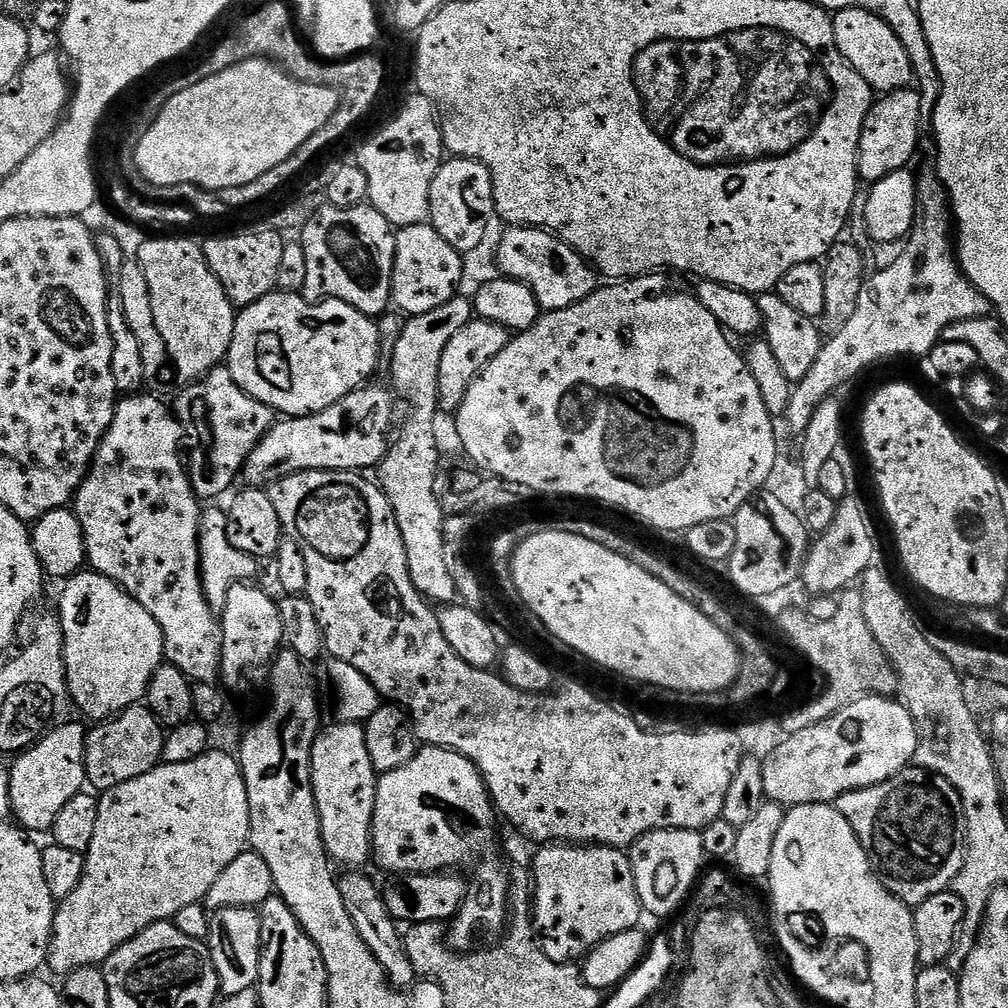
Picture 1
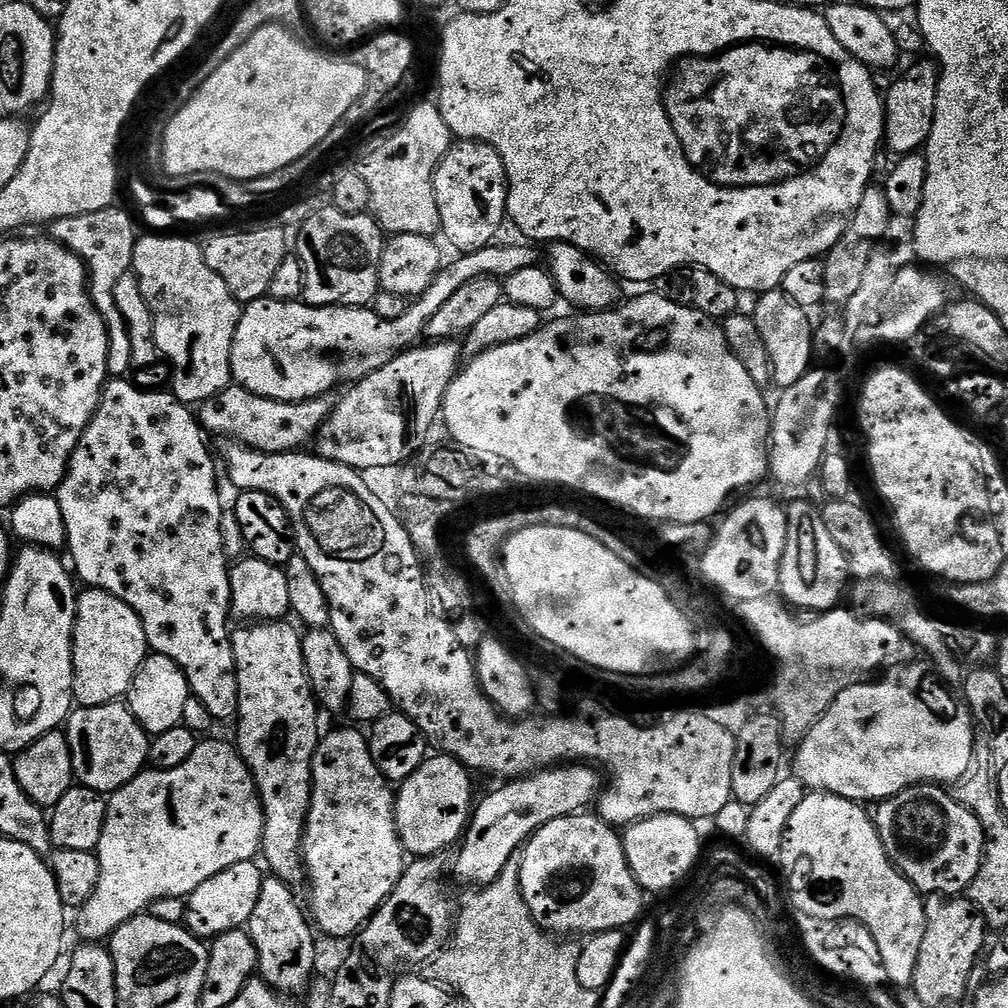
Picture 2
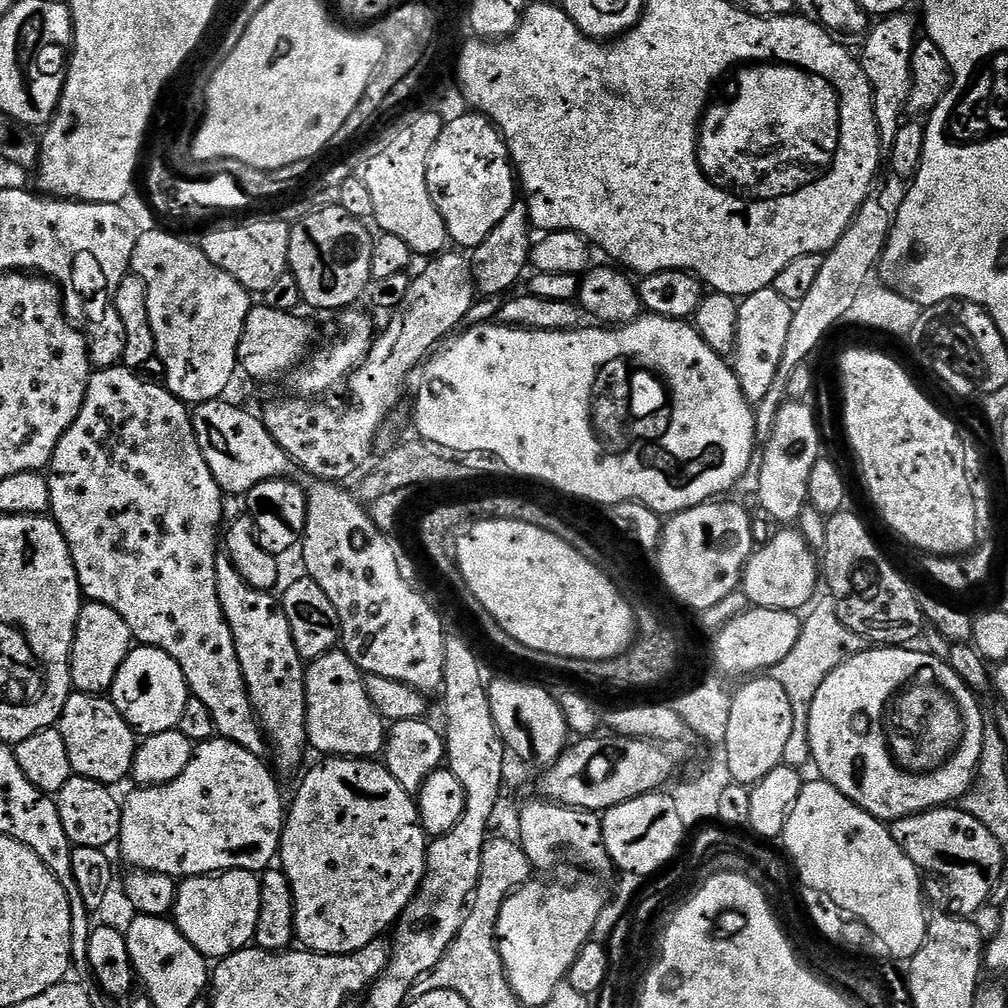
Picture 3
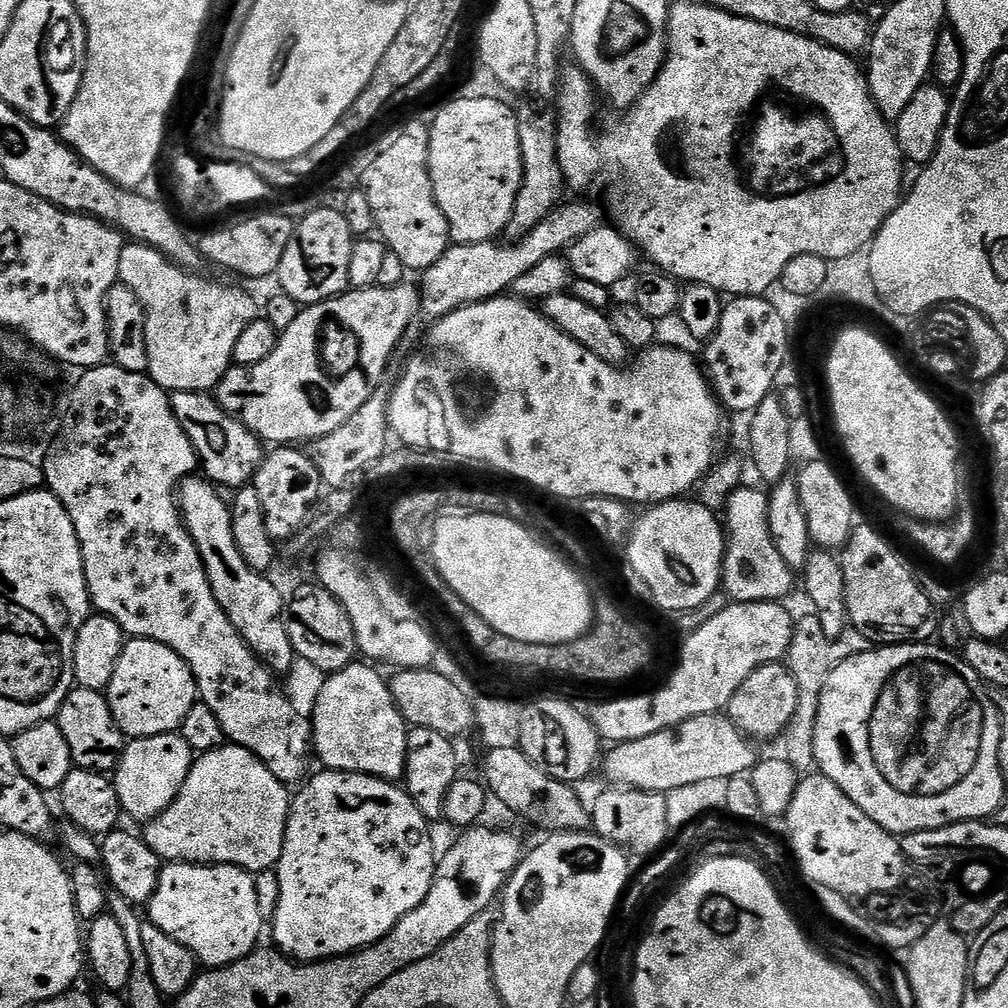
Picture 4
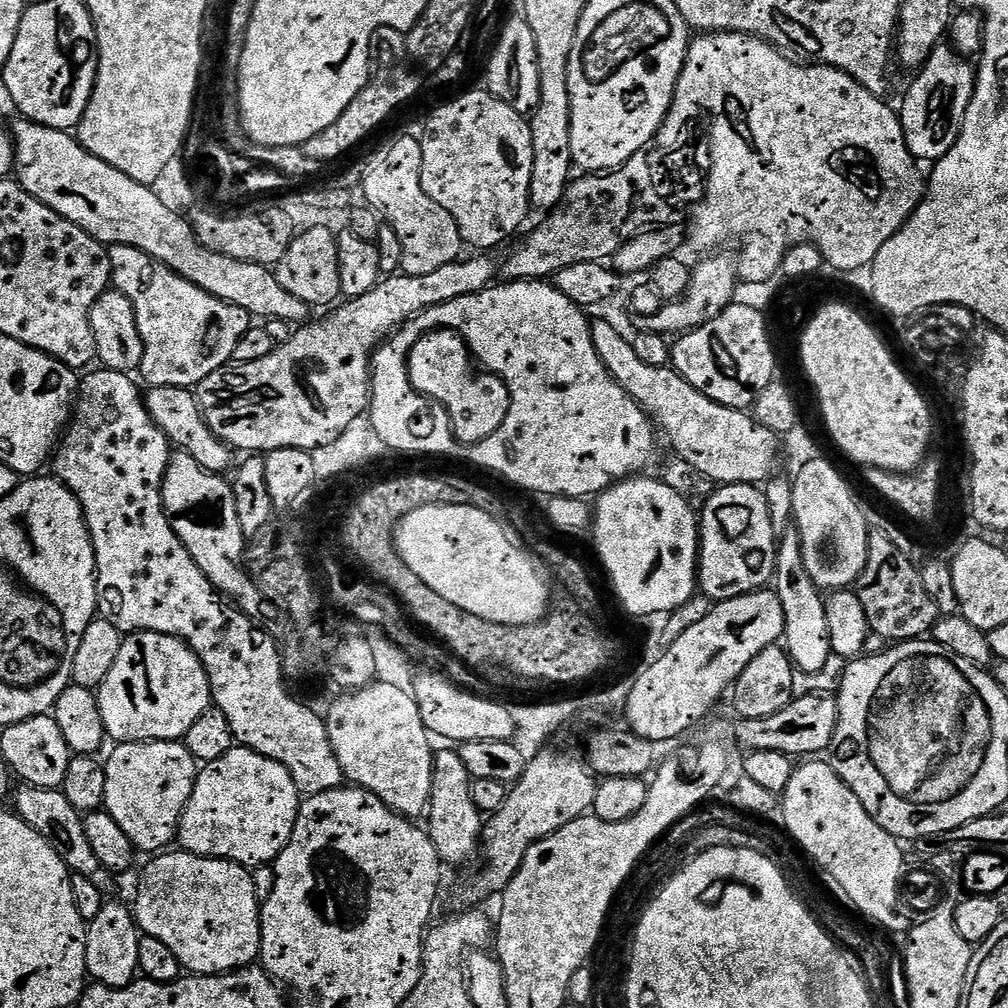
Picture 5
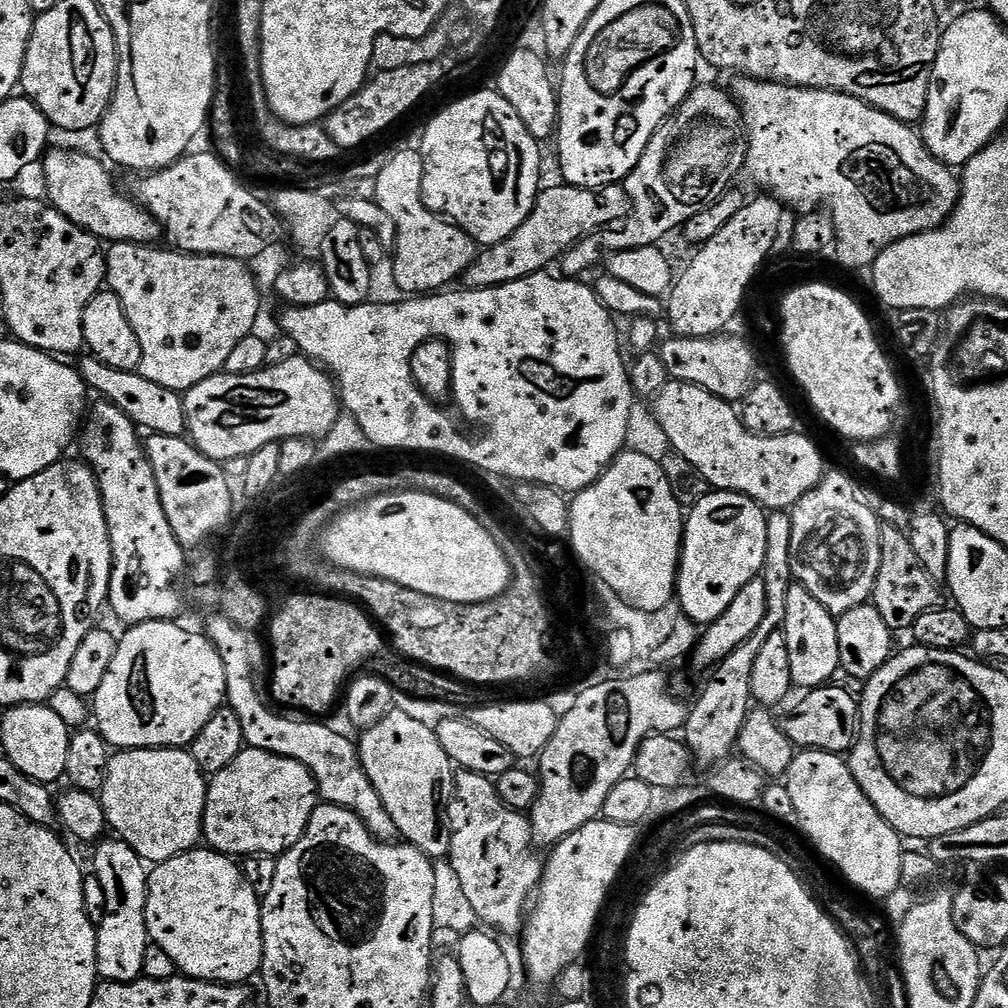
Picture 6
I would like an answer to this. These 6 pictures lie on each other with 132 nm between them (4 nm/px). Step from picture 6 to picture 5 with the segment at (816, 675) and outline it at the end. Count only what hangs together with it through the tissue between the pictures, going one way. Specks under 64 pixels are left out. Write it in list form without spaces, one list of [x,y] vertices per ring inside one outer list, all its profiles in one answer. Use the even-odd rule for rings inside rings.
[[[794,530],[785,532],[788,533],[785,536],[783,533],[778,540],[774,577],[774,591],[781,599],[782,609],[785,610],[785,630],[782,640],[793,665],[801,673],[820,672],[827,666],[828,656],[833,655],[826,626],[825,597],[810,578],[810,574],[806,574],[806,562],[802,562],[800,535]]]

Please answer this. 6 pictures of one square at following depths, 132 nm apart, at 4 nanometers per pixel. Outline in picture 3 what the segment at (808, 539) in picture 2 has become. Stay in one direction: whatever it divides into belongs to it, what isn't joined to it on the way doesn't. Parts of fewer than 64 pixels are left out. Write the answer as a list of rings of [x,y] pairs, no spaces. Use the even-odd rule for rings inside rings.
[[[784,526],[779,531],[769,544],[761,548],[759,545],[753,551],[744,568],[742,591],[749,605],[758,608],[777,608],[778,611],[790,612],[804,607],[807,609],[813,603],[811,600],[816,592],[816,583],[819,585],[822,580],[817,553],[813,552],[804,535],[795,527]]]

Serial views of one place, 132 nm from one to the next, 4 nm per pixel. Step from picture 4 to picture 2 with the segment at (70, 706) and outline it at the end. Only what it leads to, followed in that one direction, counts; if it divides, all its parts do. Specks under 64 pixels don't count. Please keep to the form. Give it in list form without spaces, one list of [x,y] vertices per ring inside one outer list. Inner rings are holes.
[[[127,703],[77,707],[66,721],[66,735],[72,755],[73,777],[83,787],[101,794],[116,792],[145,771],[149,763],[150,737],[136,721]]]

